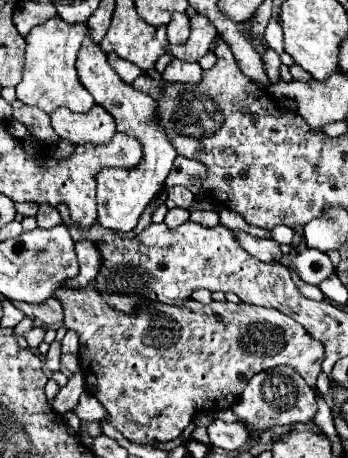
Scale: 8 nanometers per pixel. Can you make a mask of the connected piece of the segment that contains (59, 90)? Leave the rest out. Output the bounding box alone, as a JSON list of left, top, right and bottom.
[16,18,96,114]

